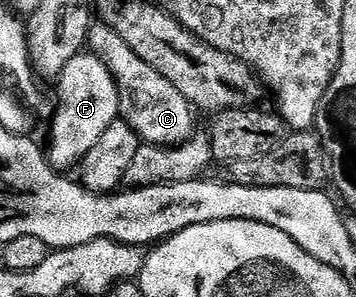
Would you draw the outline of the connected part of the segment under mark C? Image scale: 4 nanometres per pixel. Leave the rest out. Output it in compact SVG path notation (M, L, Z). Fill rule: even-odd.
M101 20L93 21L86 36L87 49L113 74L117 82L118 108L121 119L129 122L143 143L162 147L178 147L189 140L195 131L195 109L176 86L164 78L154 66L144 62L139 55L116 34L114 28Z

